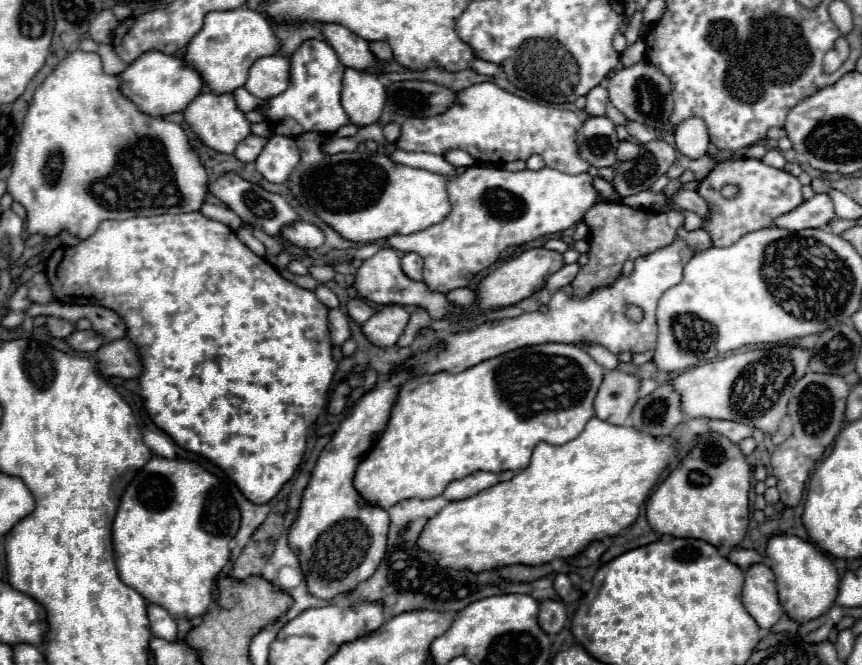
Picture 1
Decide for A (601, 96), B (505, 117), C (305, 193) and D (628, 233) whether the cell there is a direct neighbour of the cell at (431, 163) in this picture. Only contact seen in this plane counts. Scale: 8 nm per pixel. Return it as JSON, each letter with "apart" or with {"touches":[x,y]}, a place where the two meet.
{"A":"apart","B":{"touches":[419,152]},"C":{"touches":[445,189]},"D":{"touches":[588,209]}}

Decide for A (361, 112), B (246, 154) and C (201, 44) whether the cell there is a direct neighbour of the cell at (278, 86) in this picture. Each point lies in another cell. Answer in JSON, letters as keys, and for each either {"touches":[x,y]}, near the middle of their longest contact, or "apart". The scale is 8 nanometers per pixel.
{"A":"apart","B":"apart","C":{"touches":[255,61]}}

